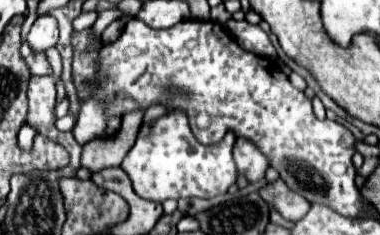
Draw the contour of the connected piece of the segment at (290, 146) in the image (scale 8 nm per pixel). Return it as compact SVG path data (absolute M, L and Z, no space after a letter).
M133 17L125 24L121 37L115 43L103 45L99 59L101 85L95 89L95 95L81 107L79 121L73 129L79 145L85 145L87 141L95 139L99 131L103 131L103 123L107 123L107 111L103 111L103 107L111 107L111 111L119 111L121 115L133 109L147 109L151 103L183 107L189 115L191 131L199 143L219 143L227 129L233 129L237 137L251 139L269 157L269 165L279 171L281 179L309 203L323 203L345 217L359 217L361 195L355 187L355 167L351 163L355 153L353 133L337 121L319 121L311 109L311 99L291 85L279 65L275 61L243 51L243 47L231 39L223 25L215 21L195 21L177 23L169 29L153 29Z

